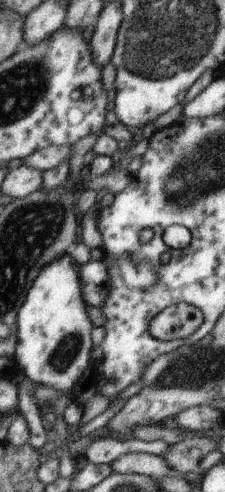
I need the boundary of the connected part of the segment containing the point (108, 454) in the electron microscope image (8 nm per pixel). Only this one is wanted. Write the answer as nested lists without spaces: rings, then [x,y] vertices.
[[[131,437],[127,441],[114,438],[96,439],[87,450],[86,458],[89,463],[98,465],[112,465],[122,456],[131,453],[153,453],[165,458],[172,445],[164,440],[144,442],[140,438]]]

